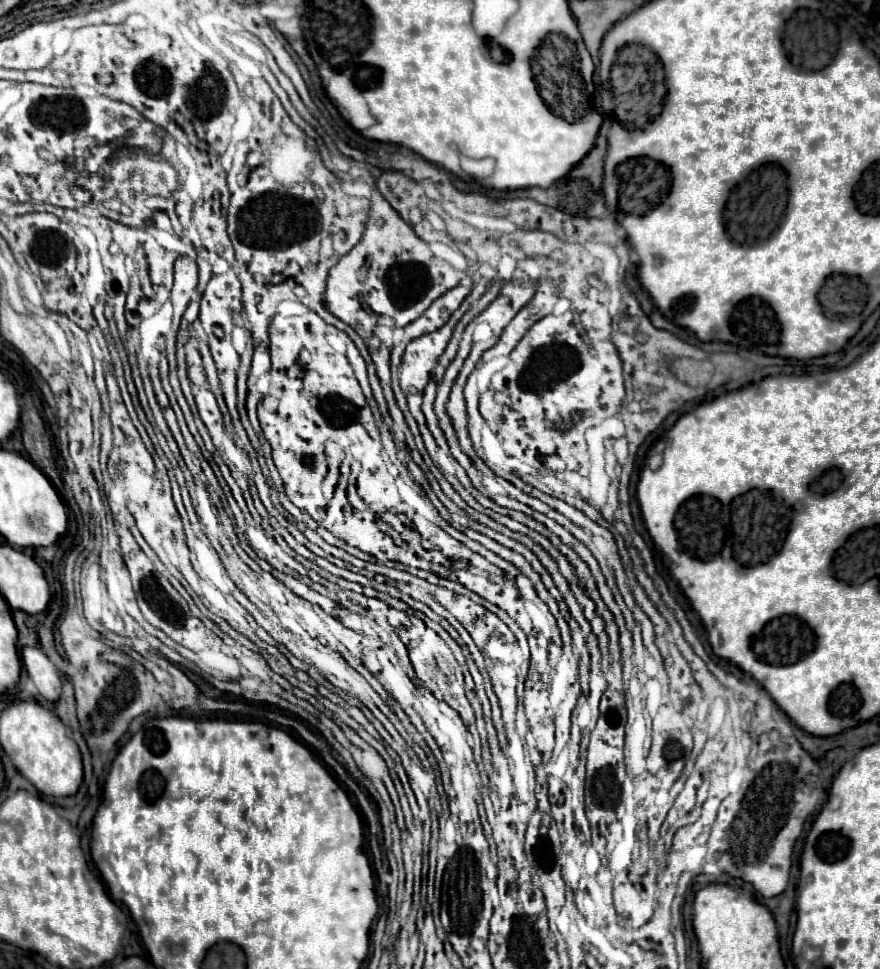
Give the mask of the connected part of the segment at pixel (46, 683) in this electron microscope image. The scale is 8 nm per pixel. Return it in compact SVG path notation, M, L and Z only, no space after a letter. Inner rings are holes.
M24 647L22 661L24 661L24 667L26 667L30 679L38 687L40 695L48 701L58 701L60 691L62 691L62 681L60 681L58 669L44 655L44 651L40 647Z

